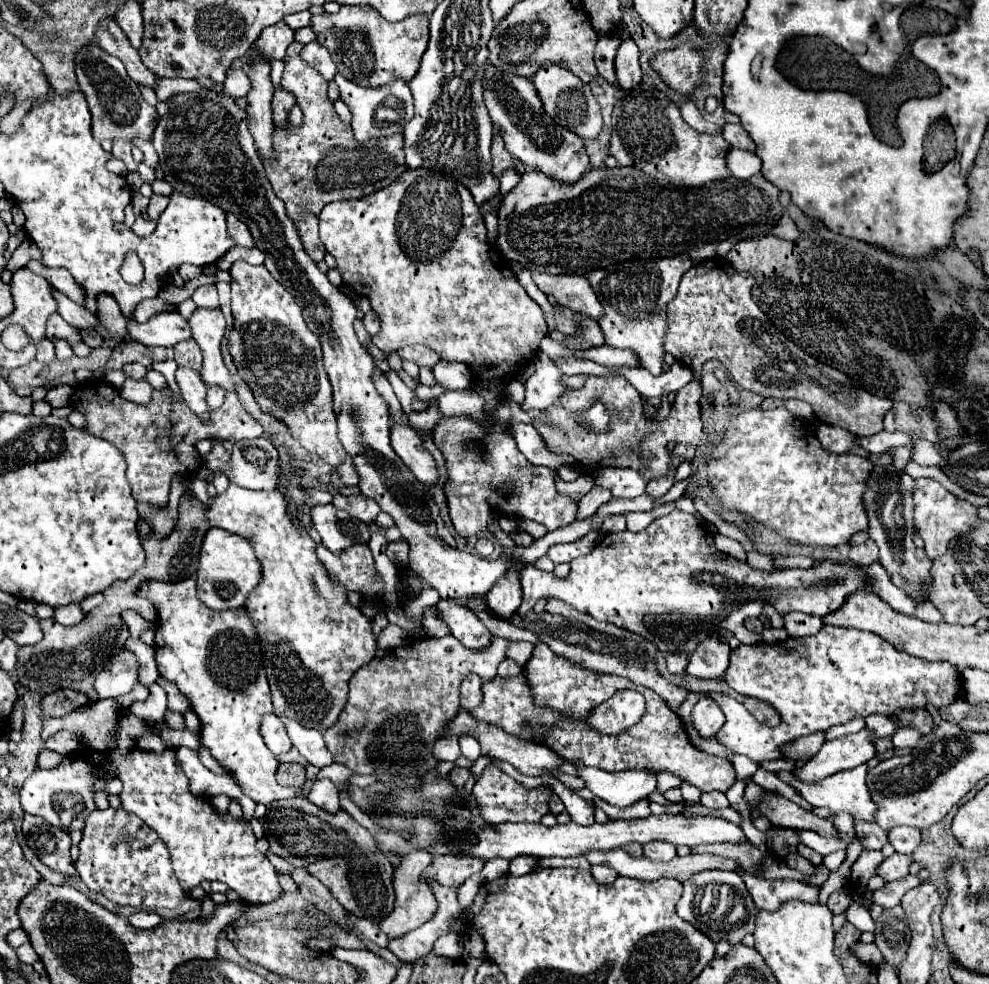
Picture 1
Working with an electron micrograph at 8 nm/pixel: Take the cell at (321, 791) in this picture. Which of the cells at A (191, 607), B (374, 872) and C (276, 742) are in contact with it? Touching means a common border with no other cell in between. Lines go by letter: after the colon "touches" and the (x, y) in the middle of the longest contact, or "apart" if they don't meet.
A: touches (321, 779)
B: touches (321, 807)
C: apart

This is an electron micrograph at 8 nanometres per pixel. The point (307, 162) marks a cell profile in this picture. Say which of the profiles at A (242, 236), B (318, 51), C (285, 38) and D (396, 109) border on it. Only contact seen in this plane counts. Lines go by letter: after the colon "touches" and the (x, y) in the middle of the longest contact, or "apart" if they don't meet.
A: apart
B: touches (312, 65)
C: touches (286, 49)
D: touches (371, 139)

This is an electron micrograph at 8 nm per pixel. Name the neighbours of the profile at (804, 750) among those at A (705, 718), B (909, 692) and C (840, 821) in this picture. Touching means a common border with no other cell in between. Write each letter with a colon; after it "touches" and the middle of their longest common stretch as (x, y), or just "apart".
A: apart
B: touches (798, 737)
C: apart

